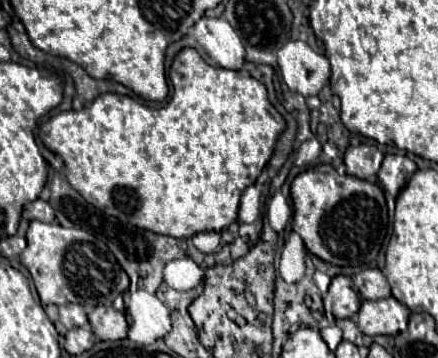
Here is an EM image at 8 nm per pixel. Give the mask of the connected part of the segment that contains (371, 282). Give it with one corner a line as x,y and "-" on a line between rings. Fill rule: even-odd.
365,269
359,275
355,275
355,287
359,289
363,299
385,299
391,295
391,287
381,273
381,269

